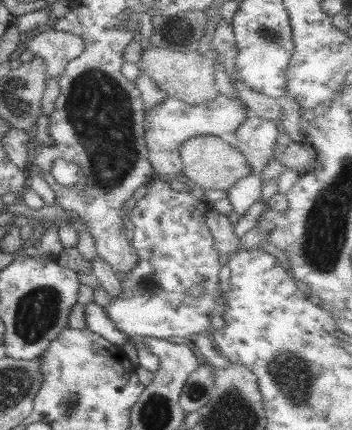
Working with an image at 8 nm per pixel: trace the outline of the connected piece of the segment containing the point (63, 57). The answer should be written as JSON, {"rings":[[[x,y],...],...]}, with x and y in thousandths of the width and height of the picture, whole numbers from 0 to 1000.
{"rings":[[[134,70],[114,74],[94,86],[85,86],[80,98],[80,119],[91,119],[102,130],[116,133],[128,142],[131,174],[136,179],[156,179],[170,174],[185,158],[185,151],[216,137],[239,114],[239,88],[222,86],[222,81],[199,77],[196,72],[176,70]]]}

